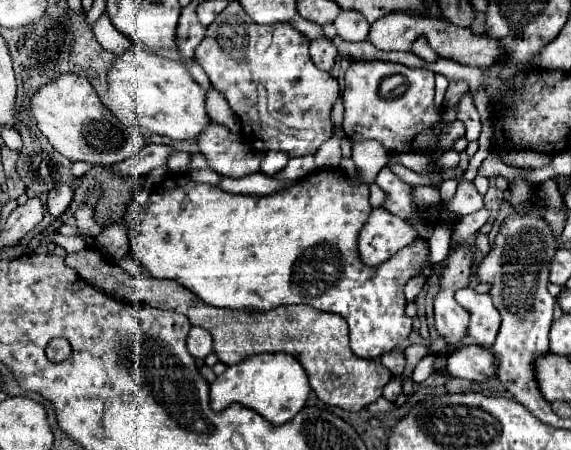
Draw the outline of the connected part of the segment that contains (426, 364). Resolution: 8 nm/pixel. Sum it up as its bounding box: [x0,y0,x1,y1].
[414,354,434,382]

